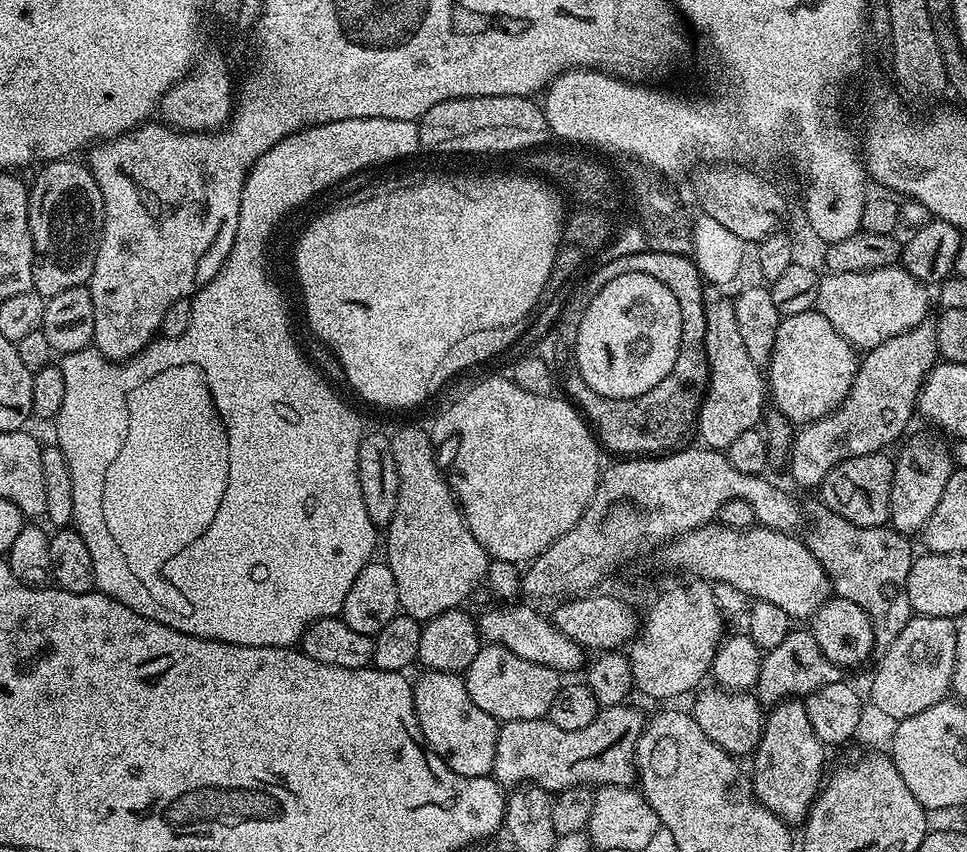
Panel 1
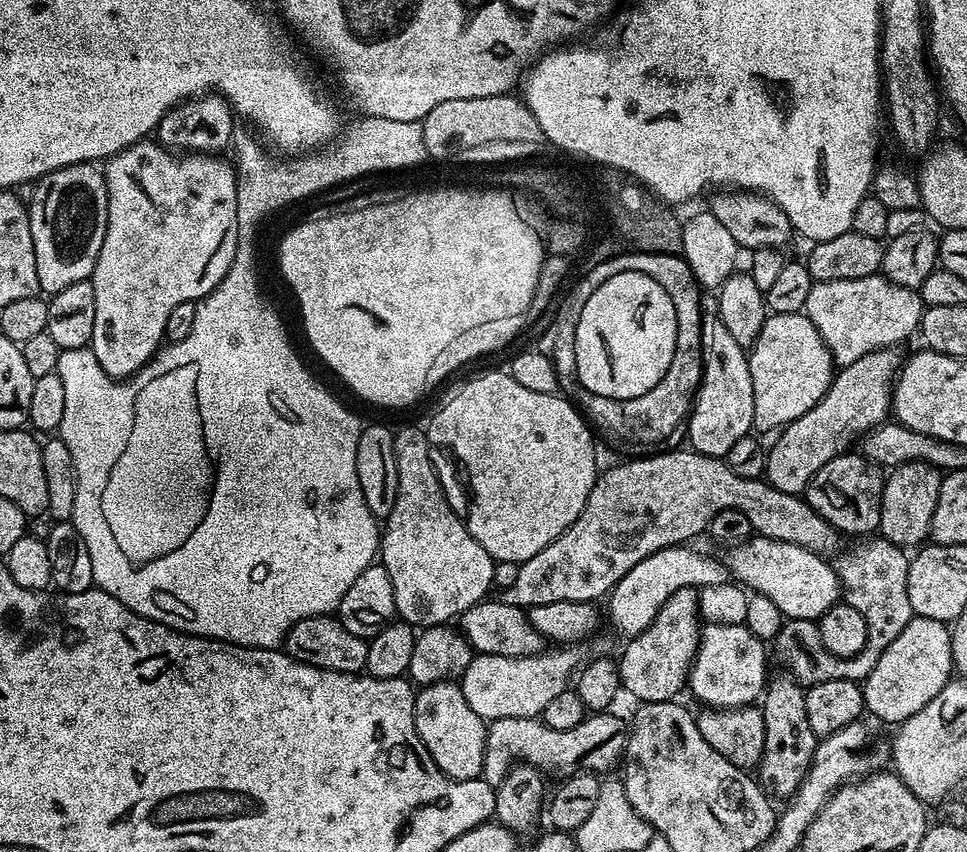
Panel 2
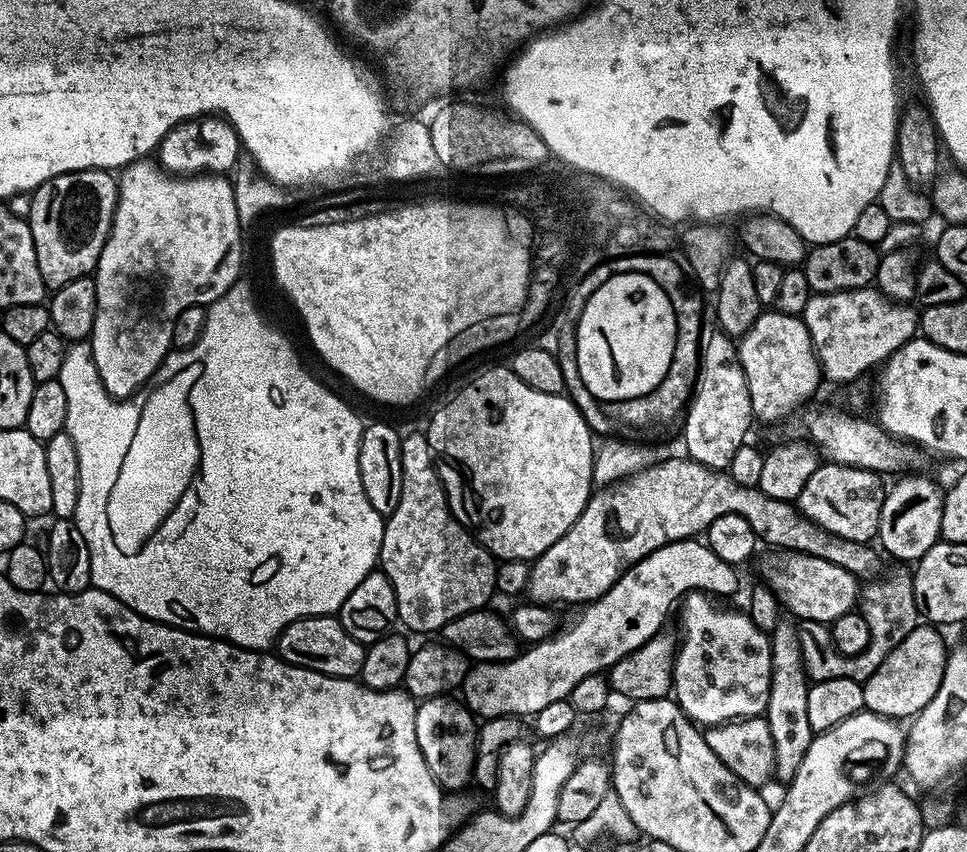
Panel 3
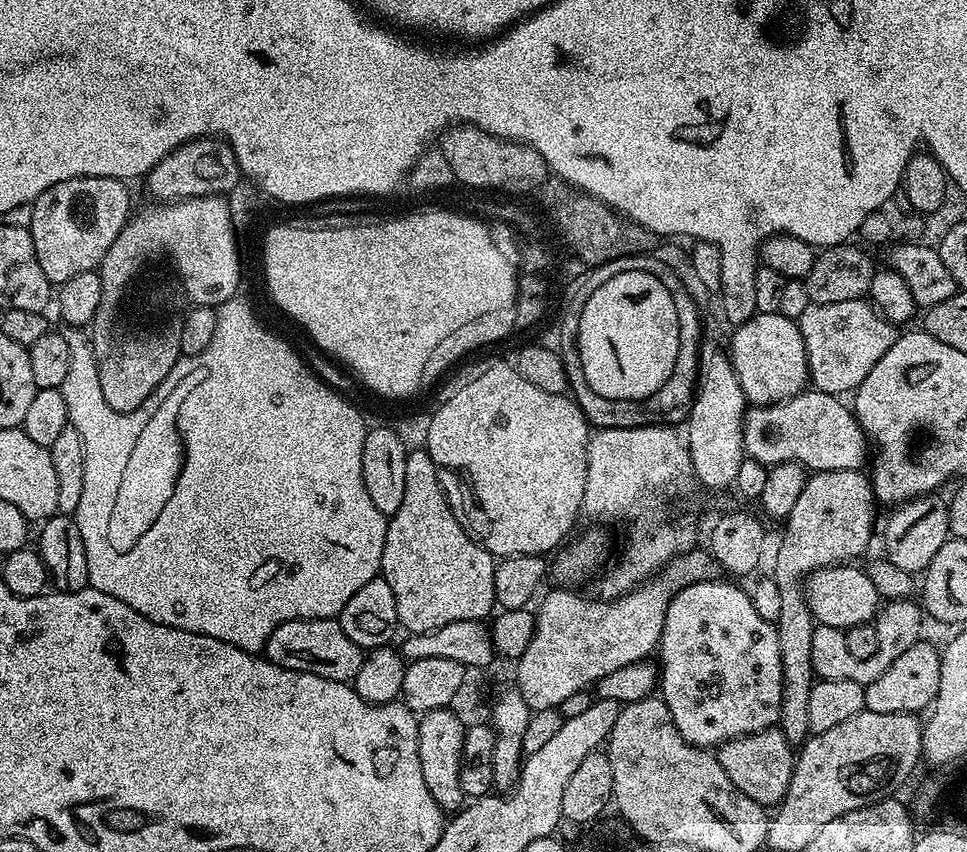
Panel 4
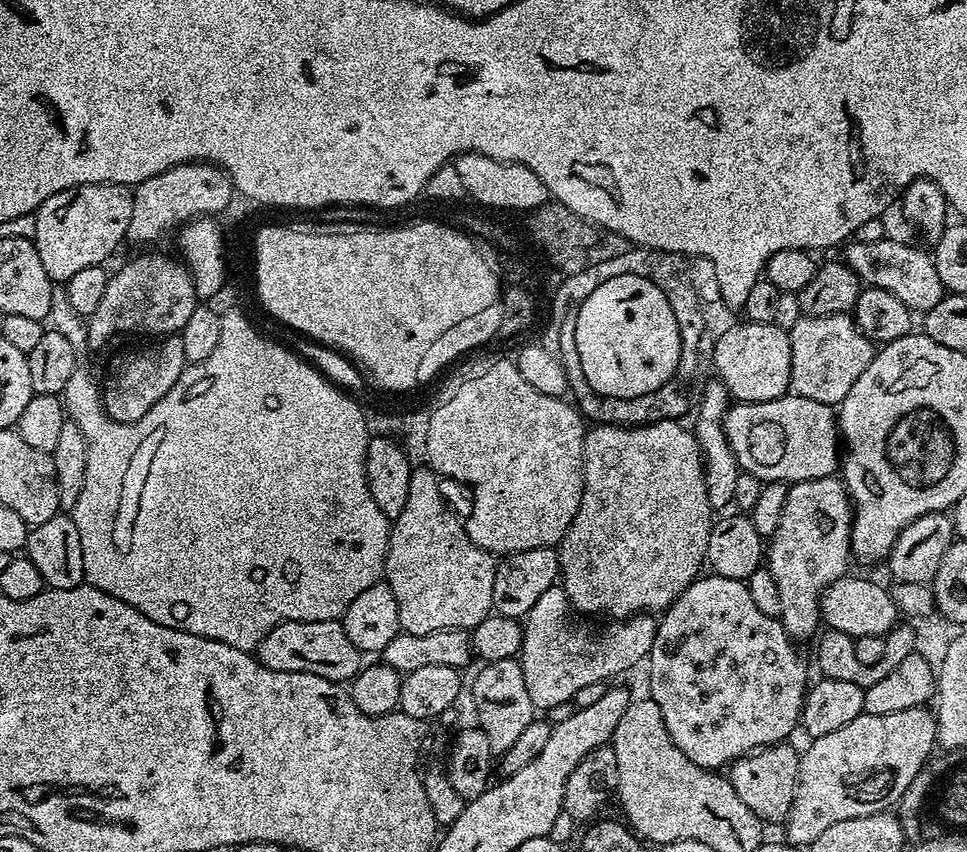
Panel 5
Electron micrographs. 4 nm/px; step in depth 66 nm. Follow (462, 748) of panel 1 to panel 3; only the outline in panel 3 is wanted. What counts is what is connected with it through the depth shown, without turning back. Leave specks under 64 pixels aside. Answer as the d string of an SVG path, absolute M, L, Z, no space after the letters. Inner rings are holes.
M451 695L431 696L416 705L414 734L418 734L418 750L430 766L430 774L446 790L460 790L467 780L471 781L476 766L476 737L478 720L471 707L451 700Z

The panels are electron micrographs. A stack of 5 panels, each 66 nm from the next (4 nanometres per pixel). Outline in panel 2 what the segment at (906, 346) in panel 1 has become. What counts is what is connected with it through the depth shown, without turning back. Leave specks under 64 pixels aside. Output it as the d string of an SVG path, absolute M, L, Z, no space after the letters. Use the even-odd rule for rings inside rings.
M895 347L879 348L847 363L841 372L839 369L818 406L802 414L802 418L783 425L784 433L766 452L768 483L786 494L800 496L826 462L851 449L848 447L855 436L871 433L889 419L894 408L894 385L902 368L902 360L896 357L896 352Z

